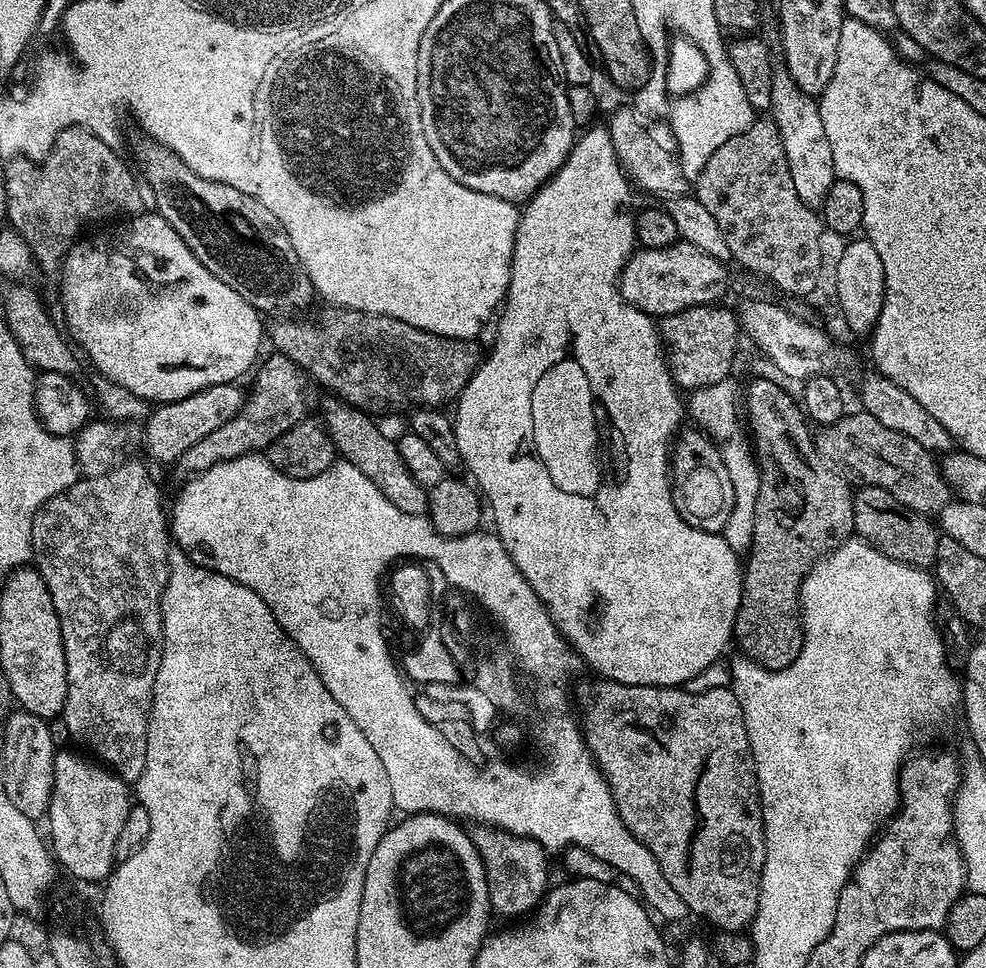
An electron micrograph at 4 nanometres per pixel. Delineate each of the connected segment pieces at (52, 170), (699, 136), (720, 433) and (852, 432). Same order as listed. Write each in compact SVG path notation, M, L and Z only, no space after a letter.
M71 127L58 134L51 152L39 167L25 158L16 158L9 163L12 165L8 168L8 177L3 177L2 180L8 199L7 223L28 243L33 261L39 267L41 264L46 271L55 273L63 265L64 257L72 249L72 245L81 239L80 231L87 226L88 220L112 220L115 216L131 218L145 211L141 185L138 180L136 185L131 170L124 165L124 160L118 153L120 152L115 147L102 142L101 138L87 129Z
M721 31L716 36L708 36L708 44L703 44L700 49L708 63L708 77L704 85L692 95L675 97L668 108L670 97L664 77L665 69L660 66L653 67L647 84L635 89L634 92L635 108L642 110L648 116L666 117L678 146L682 174L689 182L698 180L701 170L714 154L714 150L718 150L718 146L723 146L726 142L730 142L730 138L742 134L742 130L749 128L754 119L750 98L746 98L742 82L738 74L734 74L734 66L728 57L725 33Z
M732 378L714 382L714 386L697 388L687 397L686 408L697 420L709 440L716 443L722 454L722 462L726 462L726 470L730 473L730 482L734 486L734 510L730 510L730 522L726 522L722 535L730 542L730 550L744 554L752 547L752 527L758 502L761 471L749 433L742 423L742 396L736 393L736 384Z
M856 410L853 416L845 414L838 422L821 427L815 433L814 443L816 451L829 464L845 473L853 472L865 485L886 489L902 506L910 506L918 514L932 518L948 505L950 489L940 472L937 457L918 446L914 438L882 426L878 418L866 411Z

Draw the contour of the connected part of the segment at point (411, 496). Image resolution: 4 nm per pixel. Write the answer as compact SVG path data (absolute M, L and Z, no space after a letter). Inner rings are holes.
M328 398L324 404L324 417L322 423L324 429L330 434L337 453L347 463L358 466L382 494L386 494L386 502L398 506L406 514L423 516L428 510L428 489L423 488L420 483L406 470L406 462L402 462L402 454L396 449L396 440L388 437L369 413L355 408L343 398Z

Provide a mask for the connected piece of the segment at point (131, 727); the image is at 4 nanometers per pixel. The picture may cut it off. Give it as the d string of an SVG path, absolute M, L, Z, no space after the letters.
M125 459L123 464L119 464L117 468L101 476L77 479L76 484L70 486L61 496L47 500L38 510L32 523L34 560L50 590L50 598L54 598L54 610L58 614L66 654L66 702L62 719L66 726L70 726L73 741L77 745L85 744L89 748L87 751L97 761L107 765L129 786L135 785L142 770L146 770L148 719L152 716L152 695L154 694L154 682L158 678L158 666L161 658L164 657L164 615L160 609L160 603L168 581L168 549L170 547L170 520L166 515L166 508L160 505L160 488L156 485L155 478L148 473L147 466L132 459Z

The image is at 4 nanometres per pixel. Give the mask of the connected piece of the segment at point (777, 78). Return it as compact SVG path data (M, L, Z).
M787 70L774 71L770 100L772 102L770 116L778 126L778 134L782 134L782 146L786 150L786 162L790 166L790 178L794 178L794 190L798 190L798 198L813 206L823 205L830 186L838 177L834 170L834 154L830 154L830 142L826 138L826 129L822 127L821 105L795 84L794 78Z

